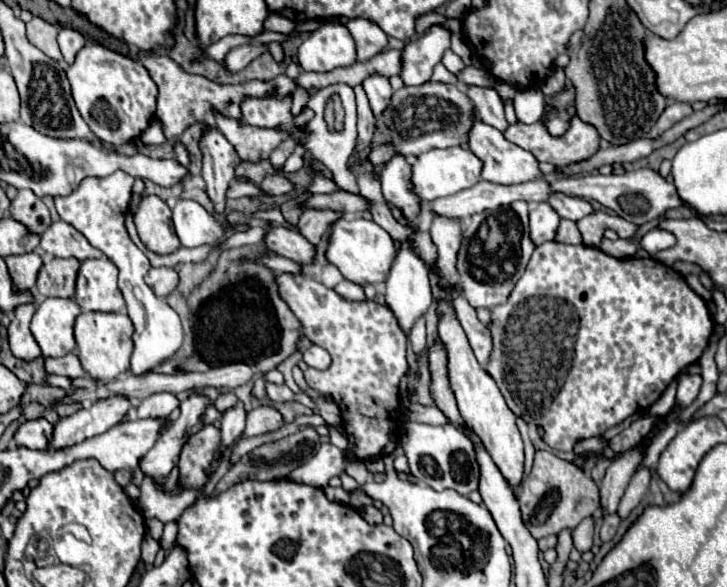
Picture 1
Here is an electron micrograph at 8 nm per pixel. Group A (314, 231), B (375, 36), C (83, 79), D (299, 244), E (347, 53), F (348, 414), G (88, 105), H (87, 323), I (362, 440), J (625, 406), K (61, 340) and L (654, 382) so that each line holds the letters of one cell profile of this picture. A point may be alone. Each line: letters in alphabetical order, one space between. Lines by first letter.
A
B
C G
D
E
F I
H
J L
K

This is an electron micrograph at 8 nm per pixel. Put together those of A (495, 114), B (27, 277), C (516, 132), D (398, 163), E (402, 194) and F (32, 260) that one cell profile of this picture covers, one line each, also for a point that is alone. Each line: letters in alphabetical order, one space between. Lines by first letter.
A
B F
C
D E

